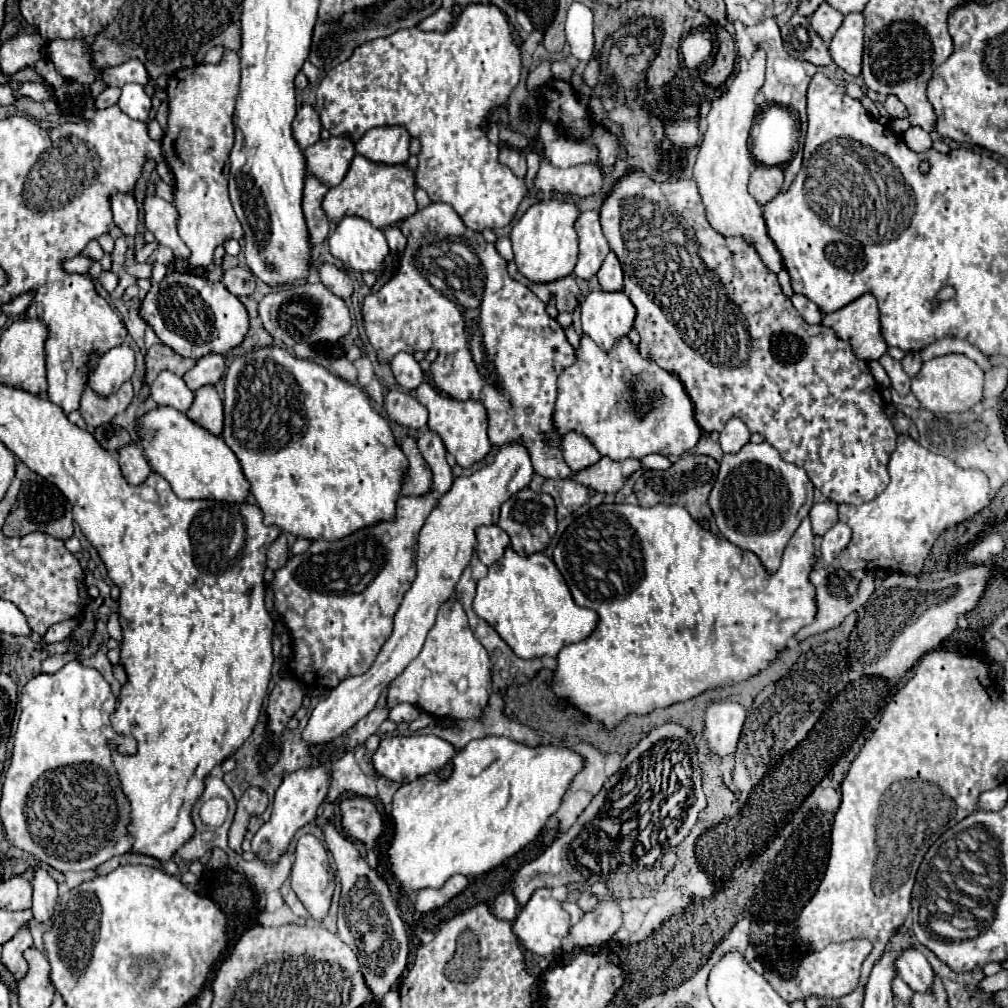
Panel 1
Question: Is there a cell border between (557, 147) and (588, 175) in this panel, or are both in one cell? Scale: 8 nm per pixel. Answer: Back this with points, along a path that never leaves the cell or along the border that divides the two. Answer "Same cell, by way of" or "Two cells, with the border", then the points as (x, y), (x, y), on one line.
Two cells, with the border (542, 155), (547, 156), (549, 162), (557, 168), (567, 169), (581, 164), (600, 167)

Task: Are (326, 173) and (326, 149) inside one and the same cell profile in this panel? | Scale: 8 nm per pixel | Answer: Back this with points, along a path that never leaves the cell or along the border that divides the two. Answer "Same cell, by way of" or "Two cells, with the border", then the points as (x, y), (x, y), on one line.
Same cell, by way of (323, 161)

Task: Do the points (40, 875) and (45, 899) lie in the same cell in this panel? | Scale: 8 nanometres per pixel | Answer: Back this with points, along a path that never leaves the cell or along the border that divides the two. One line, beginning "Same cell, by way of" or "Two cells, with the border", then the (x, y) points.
Same cell, by way of (40, 890)

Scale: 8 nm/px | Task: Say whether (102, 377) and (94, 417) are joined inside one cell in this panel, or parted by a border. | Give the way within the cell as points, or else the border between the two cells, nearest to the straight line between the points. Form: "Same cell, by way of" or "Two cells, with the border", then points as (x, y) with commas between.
Two cells, with the border (102, 358), (98, 361), (97, 369), (94, 369), (94, 372), (90, 375), (90, 387), (101, 396), (113, 395), (113, 392), (117, 392), (120, 387)

